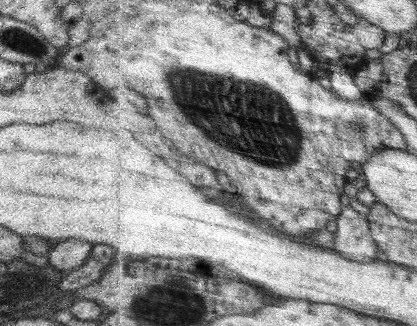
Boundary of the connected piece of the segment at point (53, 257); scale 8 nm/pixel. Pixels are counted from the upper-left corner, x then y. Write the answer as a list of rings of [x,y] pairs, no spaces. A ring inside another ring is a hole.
[[[76,238],[56,240],[49,251],[48,262],[55,270],[65,270],[69,273],[86,261],[92,245]]]

